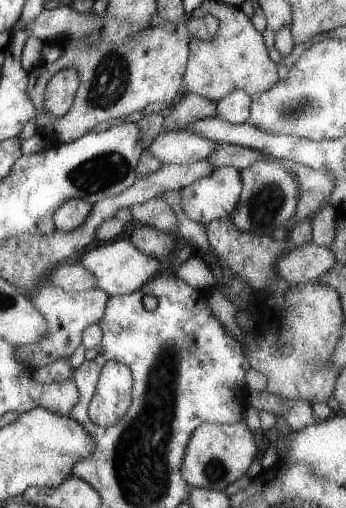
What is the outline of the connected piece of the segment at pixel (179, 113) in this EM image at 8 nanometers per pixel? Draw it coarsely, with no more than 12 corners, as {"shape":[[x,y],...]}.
{"shape":[[182,94],[163,120],[162,134],[216,115],[217,102]]}

